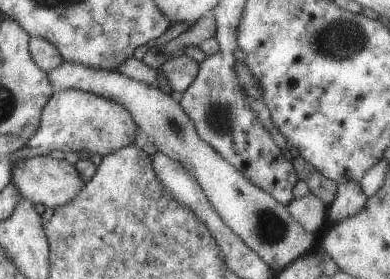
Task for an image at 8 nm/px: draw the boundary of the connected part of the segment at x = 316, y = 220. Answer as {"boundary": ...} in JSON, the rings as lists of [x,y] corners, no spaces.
{"boundary":[[[313,194],[299,199],[294,198],[286,207],[289,214],[311,234],[317,234],[319,228],[323,228],[327,223],[328,205]]]}

